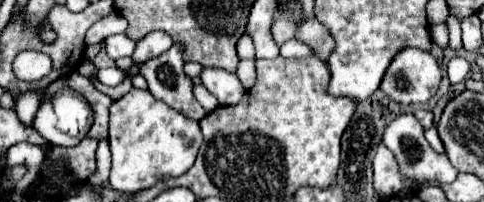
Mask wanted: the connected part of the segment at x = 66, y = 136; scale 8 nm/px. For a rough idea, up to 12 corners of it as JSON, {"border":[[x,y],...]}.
{"border":[[64,87],[38,107],[32,127],[58,147],[78,145],[94,119]]}

